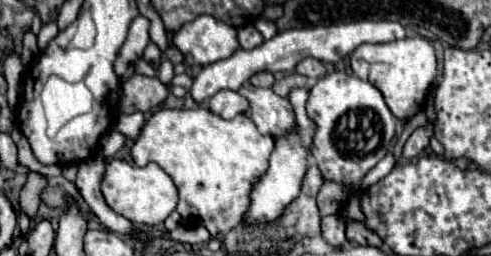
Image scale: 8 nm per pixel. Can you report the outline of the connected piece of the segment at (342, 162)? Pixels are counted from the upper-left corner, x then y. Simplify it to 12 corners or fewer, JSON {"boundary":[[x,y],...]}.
{"boundary":[[329,73],[307,115],[323,179],[359,187],[389,151],[381,91]]}

